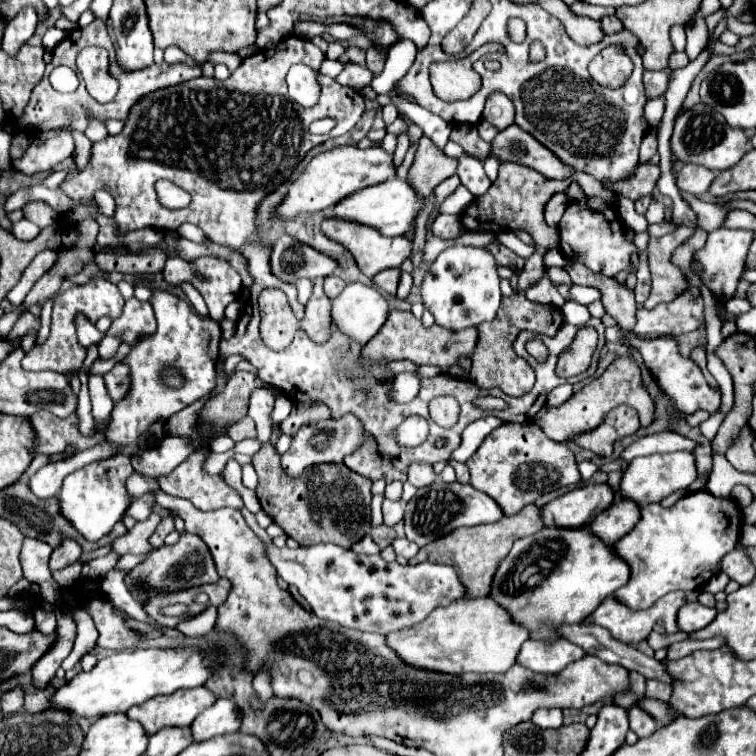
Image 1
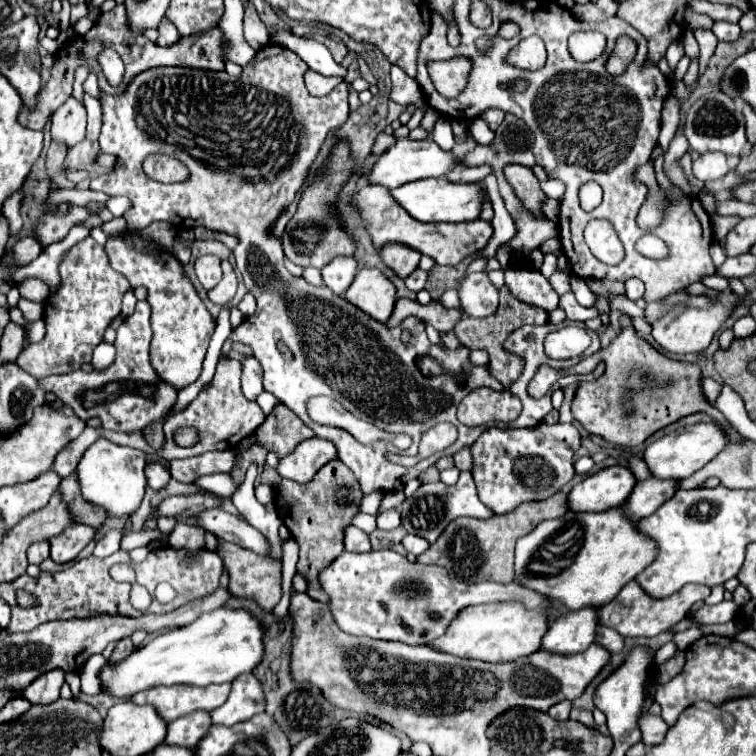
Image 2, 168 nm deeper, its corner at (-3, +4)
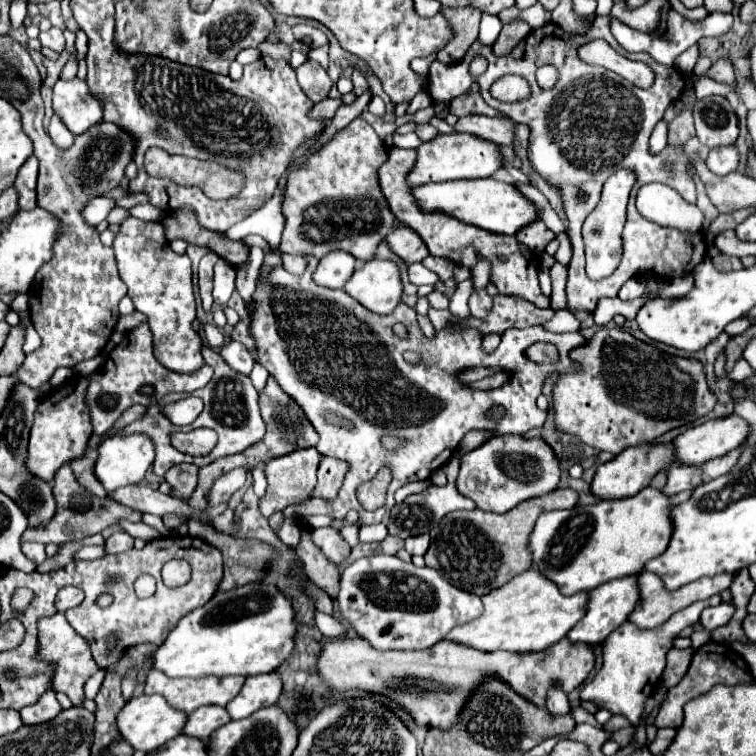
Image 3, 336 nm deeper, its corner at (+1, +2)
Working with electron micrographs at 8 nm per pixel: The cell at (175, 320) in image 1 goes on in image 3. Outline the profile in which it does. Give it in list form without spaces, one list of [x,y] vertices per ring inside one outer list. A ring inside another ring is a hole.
[[[131,216],[121,222],[111,248],[117,258],[119,276],[129,288],[135,310],[147,316],[153,332],[155,358],[171,372],[195,374],[203,368],[205,360],[201,356],[203,340],[193,330],[195,294],[191,284],[191,260],[171,252],[159,222],[145,222]]]

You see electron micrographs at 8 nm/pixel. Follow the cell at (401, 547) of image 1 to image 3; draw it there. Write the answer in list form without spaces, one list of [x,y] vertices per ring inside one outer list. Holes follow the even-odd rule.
[[[423,534],[423,536],[413,536],[413,538],[407,538],[405,540],[405,550],[411,554],[411,556],[423,556],[429,548],[429,536]]]

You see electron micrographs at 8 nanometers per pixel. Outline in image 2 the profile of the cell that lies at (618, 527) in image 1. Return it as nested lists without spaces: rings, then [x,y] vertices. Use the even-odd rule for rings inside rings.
[[[649,478],[645,482],[637,482],[629,500],[623,504],[623,510],[627,510],[627,516],[631,516],[633,520],[651,516],[663,502],[667,502],[677,492],[675,484],[679,484],[679,480]]]

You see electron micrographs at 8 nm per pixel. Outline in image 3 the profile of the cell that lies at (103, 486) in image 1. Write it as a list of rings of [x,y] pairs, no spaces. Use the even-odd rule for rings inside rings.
[[[133,434],[127,438],[107,438],[99,446],[95,476],[111,494],[117,488],[139,484],[153,464],[153,444],[147,436]]]

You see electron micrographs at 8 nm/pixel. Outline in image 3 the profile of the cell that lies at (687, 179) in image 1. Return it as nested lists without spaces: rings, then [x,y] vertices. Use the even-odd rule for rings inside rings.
[[[721,146],[721,148],[713,148],[709,152],[709,156],[705,158],[705,164],[711,172],[725,176],[729,172],[737,170],[739,164],[739,154],[735,150],[735,146]]]

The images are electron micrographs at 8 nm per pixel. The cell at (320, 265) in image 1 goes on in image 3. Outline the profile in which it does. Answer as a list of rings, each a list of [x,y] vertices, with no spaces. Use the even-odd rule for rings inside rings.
[[[361,118],[337,132],[305,166],[289,176],[283,214],[285,228],[281,252],[323,258],[333,250],[345,250],[359,260],[371,260],[377,244],[399,226],[377,184],[377,168],[387,160],[385,142]]]

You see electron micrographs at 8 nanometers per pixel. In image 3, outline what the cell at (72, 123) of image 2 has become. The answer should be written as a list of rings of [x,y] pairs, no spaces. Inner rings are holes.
[[[73,78],[69,82],[63,82],[59,80],[53,88],[53,110],[55,114],[61,118],[61,122],[67,126],[67,130],[71,134],[85,134],[91,126],[95,126],[99,120],[101,120],[101,104],[89,94],[87,90],[87,84],[81,82],[79,78]]]

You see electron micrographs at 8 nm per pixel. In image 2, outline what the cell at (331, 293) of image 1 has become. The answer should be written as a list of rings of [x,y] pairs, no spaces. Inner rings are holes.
[[[337,256],[325,268],[321,268],[321,276],[323,276],[325,286],[329,286],[339,296],[343,296],[345,290],[351,286],[355,274],[357,274],[355,256]]]

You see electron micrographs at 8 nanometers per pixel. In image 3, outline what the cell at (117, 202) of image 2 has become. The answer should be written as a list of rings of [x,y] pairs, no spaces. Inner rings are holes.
[[[137,204],[137,206],[129,208],[129,214],[137,216],[141,220],[149,220],[149,222],[157,222],[163,216],[163,212],[157,210],[155,206],[151,206],[151,204]]]

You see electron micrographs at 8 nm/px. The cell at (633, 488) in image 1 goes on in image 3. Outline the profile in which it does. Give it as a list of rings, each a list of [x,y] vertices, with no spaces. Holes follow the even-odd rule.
[[[737,414],[697,424],[673,440],[675,462],[681,466],[701,466],[741,446],[747,432],[747,422]]]

